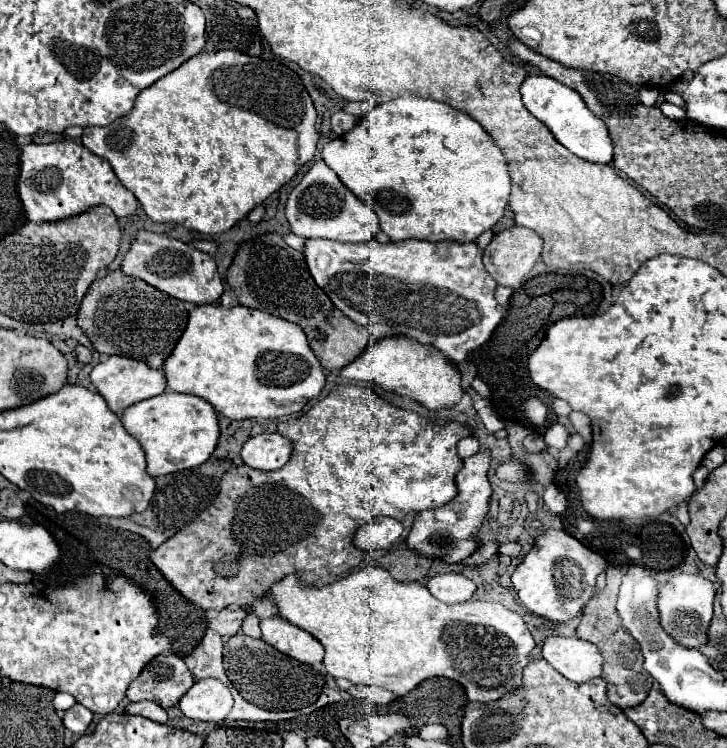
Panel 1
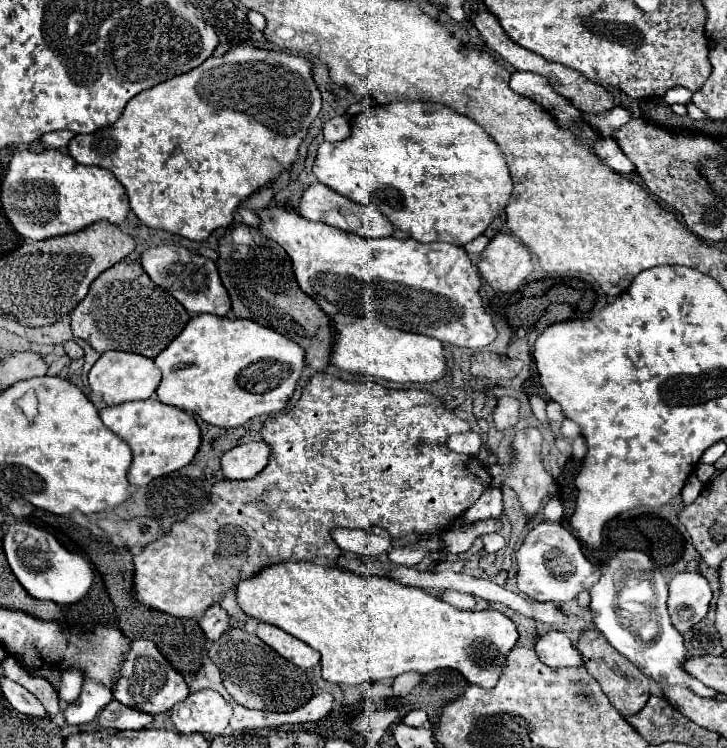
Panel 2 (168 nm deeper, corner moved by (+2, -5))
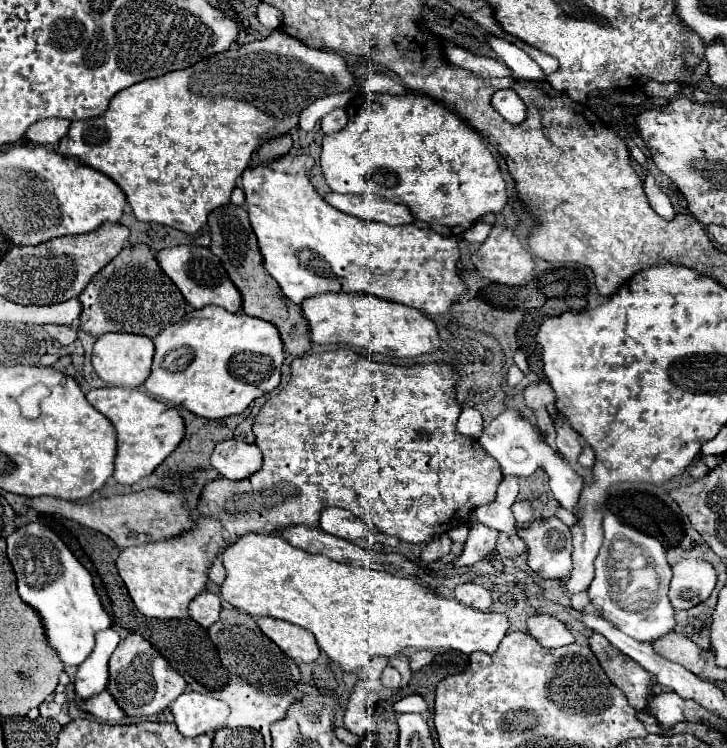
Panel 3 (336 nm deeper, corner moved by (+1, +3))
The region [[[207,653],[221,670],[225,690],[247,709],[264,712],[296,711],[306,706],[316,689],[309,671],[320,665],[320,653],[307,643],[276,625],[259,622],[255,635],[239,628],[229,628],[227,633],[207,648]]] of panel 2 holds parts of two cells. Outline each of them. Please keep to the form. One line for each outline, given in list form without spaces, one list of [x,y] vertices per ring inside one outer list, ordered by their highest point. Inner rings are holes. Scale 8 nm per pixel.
[[[259,622],[255,635],[281,657],[303,670],[310,671],[320,665],[318,650],[311,648],[304,641],[292,637],[290,633],[282,631],[276,625]]]
[[[229,628],[227,633],[207,648],[207,653],[221,670],[221,679],[225,690],[247,709],[264,712],[296,711],[306,706],[316,689],[309,671],[293,665],[281,657],[259,637],[239,628]]]

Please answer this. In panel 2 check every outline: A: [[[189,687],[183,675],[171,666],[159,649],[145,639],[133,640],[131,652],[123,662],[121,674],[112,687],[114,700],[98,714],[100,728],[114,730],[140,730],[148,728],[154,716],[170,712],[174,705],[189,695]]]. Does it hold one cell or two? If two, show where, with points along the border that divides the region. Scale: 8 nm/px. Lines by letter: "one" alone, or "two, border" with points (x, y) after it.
A: two, border (114, 700), (134, 708), (154, 715)

